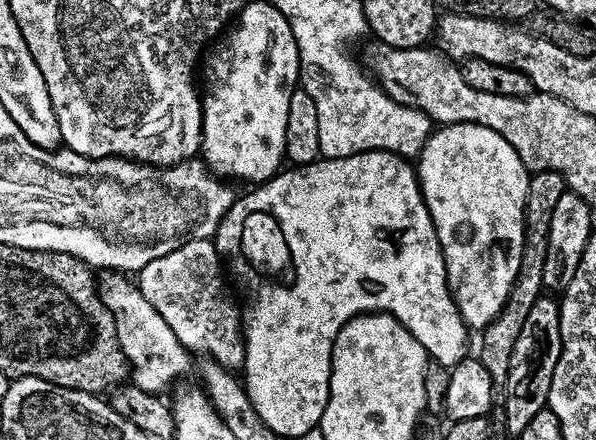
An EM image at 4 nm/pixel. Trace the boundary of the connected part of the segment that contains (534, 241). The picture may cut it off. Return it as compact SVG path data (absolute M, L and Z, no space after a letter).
M534 171L529 176L527 201L525 202L525 236L523 237L523 257L519 261L519 273L511 285L511 293L507 293L507 301L503 309L480 332L481 352L479 358L483 369L491 373L494 392L504 392L507 385L507 373L511 367L511 353L515 349L515 341L519 341L519 332L523 329L523 321L527 321L527 313L537 299L542 298L545 282L543 281L543 264L547 261L547 232L551 230L551 213L559 202L559 197L567 188L565 179L554 171Z

